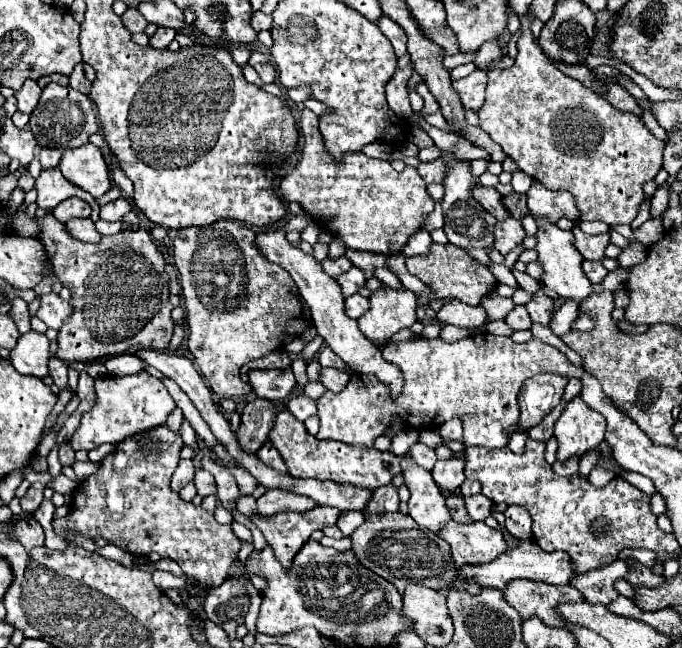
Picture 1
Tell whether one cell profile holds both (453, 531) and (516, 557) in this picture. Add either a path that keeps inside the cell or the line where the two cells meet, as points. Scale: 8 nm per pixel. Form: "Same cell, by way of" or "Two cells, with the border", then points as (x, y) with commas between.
Two cells, with the border (460, 569), (463, 566), (485, 565), (495, 560), (497, 556), (500, 556), (508, 549)

